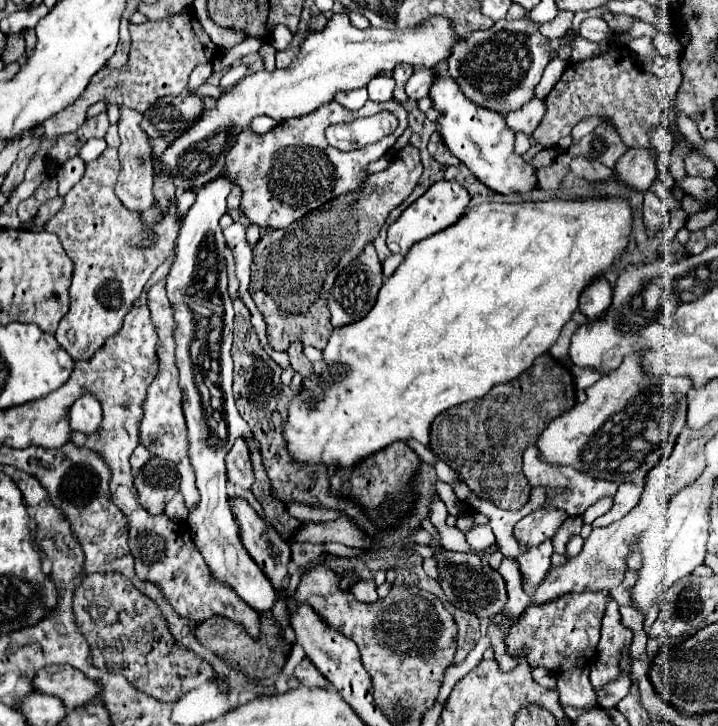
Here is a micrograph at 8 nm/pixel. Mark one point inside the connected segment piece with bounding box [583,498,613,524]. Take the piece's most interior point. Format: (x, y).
(596, 510)

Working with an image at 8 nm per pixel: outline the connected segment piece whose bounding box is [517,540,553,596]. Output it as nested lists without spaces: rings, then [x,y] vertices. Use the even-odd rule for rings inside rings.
[[[545,540],[539,548],[529,548],[519,556],[519,570],[523,576],[523,588],[531,596],[535,588],[541,584],[545,574],[551,568],[551,554],[553,554],[553,544],[551,540]]]

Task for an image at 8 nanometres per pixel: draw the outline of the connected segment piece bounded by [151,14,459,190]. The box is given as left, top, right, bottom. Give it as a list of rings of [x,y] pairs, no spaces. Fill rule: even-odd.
[[[333,14],[333,18],[327,22],[327,26],[317,32],[317,34],[309,34],[303,42],[301,52],[297,54],[297,58],[291,62],[289,68],[285,70],[273,70],[273,72],[255,72],[251,76],[245,76],[235,88],[231,88],[229,92],[223,92],[221,98],[217,100],[215,108],[201,112],[201,116],[197,118],[197,122],[193,122],[179,138],[175,138],[165,150],[163,154],[157,158],[159,166],[155,168],[155,158],[151,158],[153,162],[153,174],[163,174],[165,168],[171,168],[171,178],[177,180],[177,188],[181,190],[195,190],[201,188],[203,184],[215,180],[223,168],[225,168],[225,156],[227,150],[235,144],[237,134],[241,134],[243,130],[249,128],[251,120],[255,116],[269,116],[275,122],[283,122],[289,118],[301,118],[307,116],[311,112],[315,112],[321,106],[327,106],[329,102],[333,102],[335,94],[339,92],[349,92],[349,90],[357,90],[367,86],[367,82],[371,78],[375,78],[381,70],[393,70],[395,64],[421,64],[425,68],[435,68],[439,62],[447,60],[447,52],[451,52],[451,44],[457,44],[459,40],[455,40],[455,36],[451,36],[451,26],[447,24],[447,20],[431,20],[431,24],[427,24],[427,28],[405,28],[403,32],[395,32],[395,30],[357,30],[351,22],[347,14]],[[205,144],[205,148],[209,148],[209,158],[215,156],[215,164],[205,172],[205,174],[197,174],[193,180],[181,180],[177,176],[177,168],[179,168],[179,160],[183,158],[183,154],[193,148]]]

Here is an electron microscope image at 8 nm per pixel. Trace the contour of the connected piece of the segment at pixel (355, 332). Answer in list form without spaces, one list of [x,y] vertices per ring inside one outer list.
[[[599,198],[599,200],[569,200],[569,202],[561,202],[561,200],[551,200],[551,202],[527,202],[527,204],[497,204],[497,202],[487,202],[481,204],[477,208],[471,208],[463,220],[459,220],[459,224],[453,224],[451,228],[445,228],[443,232],[437,232],[435,236],[429,236],[427,240],[421,240],[419,244],[415,244],[405,260],[399,264],[399,268],[395,270],[395,274],[391,278],[387,278],[387,282],[383,284],[383,288],[379,290],[377,302],[371,308],[371,312],[353,322],[347,324],[343,328],[335,328],[329,336],[327,348],[323,350],[323,362],[315,362],[313,364],[313,372],[303,378],[303,388],[301,392],[289,400],[287,404],[287,420],[283,424],[283,438],[287,444],[287,452],[291,454],[293,462],[297,464],[307,464],[307,466],[317,466],[317,464],[325,464],[329,470],[353,470],[355,464],[359,464],[363,458],[371,456],[373,452],[379,452],[381,448],[387,448],[391,442],[395,440],[405,440],[405,438],[415,438],[421,444],[425,444],[430,452],[436,457],[434,466],[437,476],[447,483],[455,492],[457,498],[462,502],[468,502],[475,510],[479,510],[481,514],[489,516],[489,526],[493,528],[495,536],[497,536],[497,544],[501,546],[501,554],[503,558],[511,558],[517,560],[519,552],[519,544],[513,542],[513,526],[527,514],[535,511],[538,506],[545,501],[545,488],[539,486],[531,490],[530,499],[521,510],[517,512],[509,512],[509,510],[501,510],[495,504],[481,500],[476,494],[457,477],[457,473],[451,469],[439,456],[431,450],[430,447],[430,432],[429,426],[431,422],[443,414],[445,410],[449,410],[451,406],[459,406],[471,400],[479,400],[483,398],[495,384],[501,382],[509,382],[513,378],[517,378],[519,374],[523,374],[537,356],[545,354],[551,344],[557,340],[563,324],[573,316],[573,312],[577,310],[579,304],[579,292],[583,292],[583,288],[597,276],[603,274],[613,262],[619,260],[621,252],[627,246],[629,234],[631,234],[631,208],[625,200],[619,198]]]

